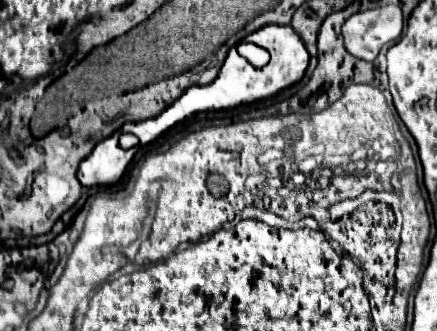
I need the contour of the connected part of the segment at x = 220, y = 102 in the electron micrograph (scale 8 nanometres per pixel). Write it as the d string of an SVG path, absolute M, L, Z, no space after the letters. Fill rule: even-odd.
M269 24L269 26L263 26L259 28L257 32L249 34L247 38L243 38L245 42L253 42L261 48L265 48L271 56L271 60L263 66L263 68L255 68L251 66L245 58L241 58L241 54L231 48L229 50L229 56L225 58L223 66L221 66L221 72L219 76L207 84L207 86L191 86L183 92L183 96L179 100L175 100L167 110L163 110L157 118L149 118L149 120L143 120L143 122L135 122L133 126L131 124L125 124L125 132L133 132L135 136L139 136L141 140L141 146L157 140L157 136L161 136L163 132L167 132L169 128L173 128L175 124L183 122L185 118L197 114L197 112L207 112L207 110L225 110L225 108L235 108L239 104L249 104L249 102L255 102L255 100L263 100L263 98L269 98L277 92L281 92L283 88L299 82L305 74L305 68L309 64L309 54L307 54L307 48L305 44L301 42L301 38L297 36L297 32L293 32L291 26L279 26L279 24Z

